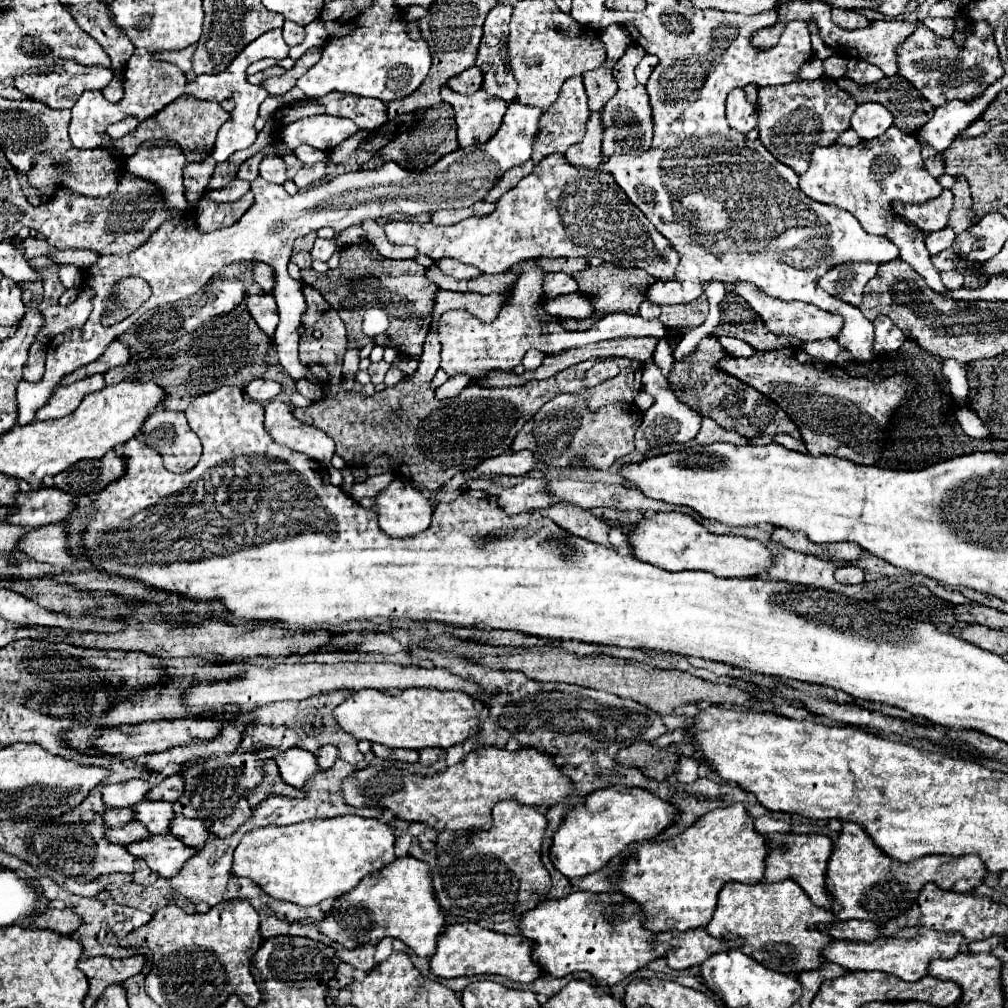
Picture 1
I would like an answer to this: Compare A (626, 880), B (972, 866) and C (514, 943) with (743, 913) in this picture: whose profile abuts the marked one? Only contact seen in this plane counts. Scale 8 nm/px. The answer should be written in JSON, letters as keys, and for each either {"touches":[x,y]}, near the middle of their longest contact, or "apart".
{"A":{"touches":[721,889]},"B":{"touches":[834,914]},"C":"apart"}

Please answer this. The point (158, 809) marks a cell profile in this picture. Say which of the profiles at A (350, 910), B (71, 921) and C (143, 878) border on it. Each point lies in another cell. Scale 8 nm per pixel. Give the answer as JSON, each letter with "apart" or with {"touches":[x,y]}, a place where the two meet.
{"A":"apart","B":"apart","C":"apart"}

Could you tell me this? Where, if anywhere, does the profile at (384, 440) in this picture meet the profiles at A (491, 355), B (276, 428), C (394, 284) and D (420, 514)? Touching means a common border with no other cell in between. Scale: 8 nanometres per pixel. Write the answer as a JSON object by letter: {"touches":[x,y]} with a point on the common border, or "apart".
{"A":{"touches":[471,314]},"B":{"touches":[317,428]},"C":{"touches":[429,323]},"D":{"touches":[412,484]}}

